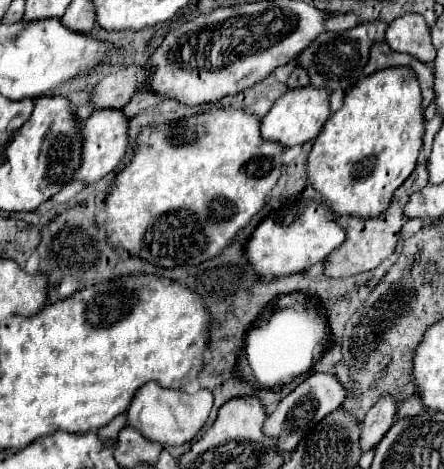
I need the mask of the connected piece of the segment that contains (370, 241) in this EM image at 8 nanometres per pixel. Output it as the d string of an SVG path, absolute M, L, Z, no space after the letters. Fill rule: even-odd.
M419 163L415 167L415 171L409 175L409 179L395 191L395 197L391 201L391 207L377 219L357 219L357 217L337 217L335 221L345 229L347 237L343 241L343 245L339 245L339 249L331 251L327 255L327 261L325 261L325 269L323 273L327 277L351 277L351 275L357 275L357 273L363 273L363 271L371 271L375 269L381 261L385 261L387 257L393 255L395 247L397 247L397 241L399 241L399 231L401 227L407 223L407 217L403 215L403 207L405 203L409 201L409 197L423 189L427 185L427 165L425 163Z

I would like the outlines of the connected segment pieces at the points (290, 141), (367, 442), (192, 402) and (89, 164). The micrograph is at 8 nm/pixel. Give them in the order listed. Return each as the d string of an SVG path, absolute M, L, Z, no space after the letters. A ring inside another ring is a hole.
M311 85L291 89L283 97L279 97L271 107L271 111L261 119L261 137L267 141L275 141L283 147L303 145L319 135L327 119L329 119L329 101L325 89L315 89Z
M381 397L375 407L369 409L369 413L363 419L363 433L359 443L363 445L363 453L377 447L381 437L387 433L387 429L395 423L395 401L393 397Z
M149 381L135 391L135 397L127 407L125 415L127 415L127 425L137 429L145 439L161 445L183 445L189 443L205 425L211 405L213 405L213 395L209 389L199 389L197 393L189 395L181 389L165 389L159 387L155 381Z
M99 109L91 113L91 117L83 123L83 157L79 169L75 169L73 173L75 181L83 181L87 185L95 183L119 165L121 157L129 147L127 123L129 119L119 109Z

